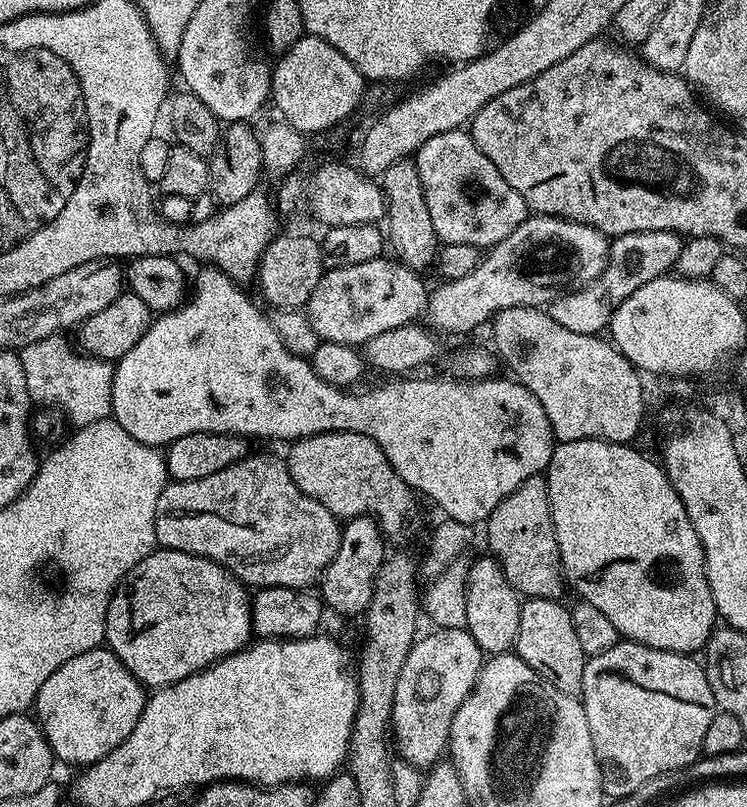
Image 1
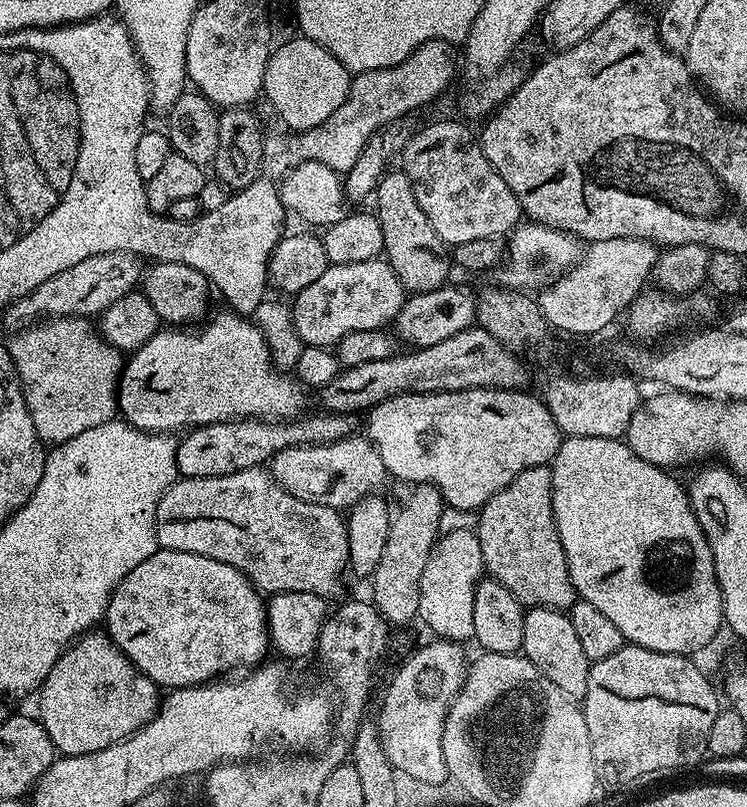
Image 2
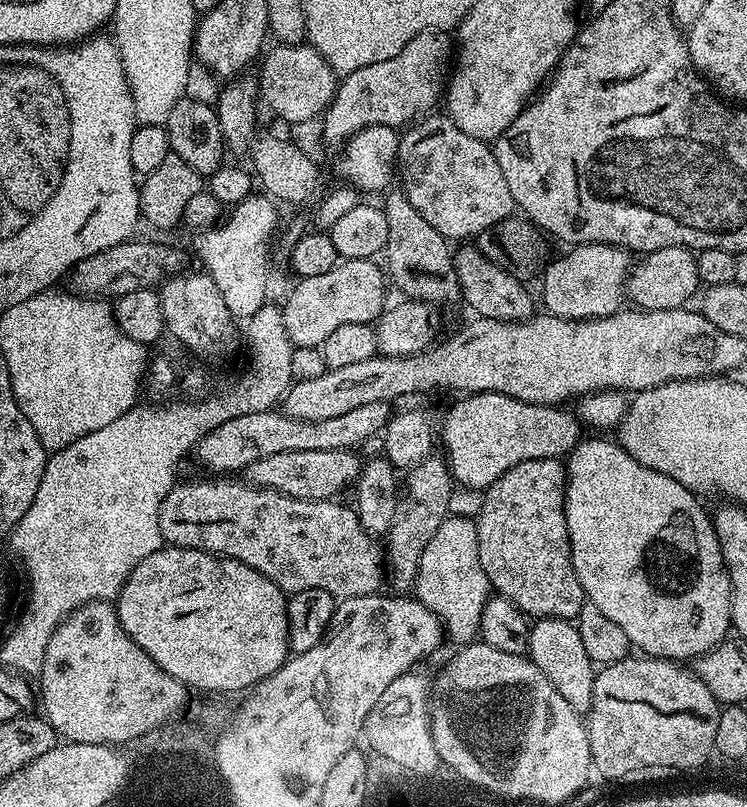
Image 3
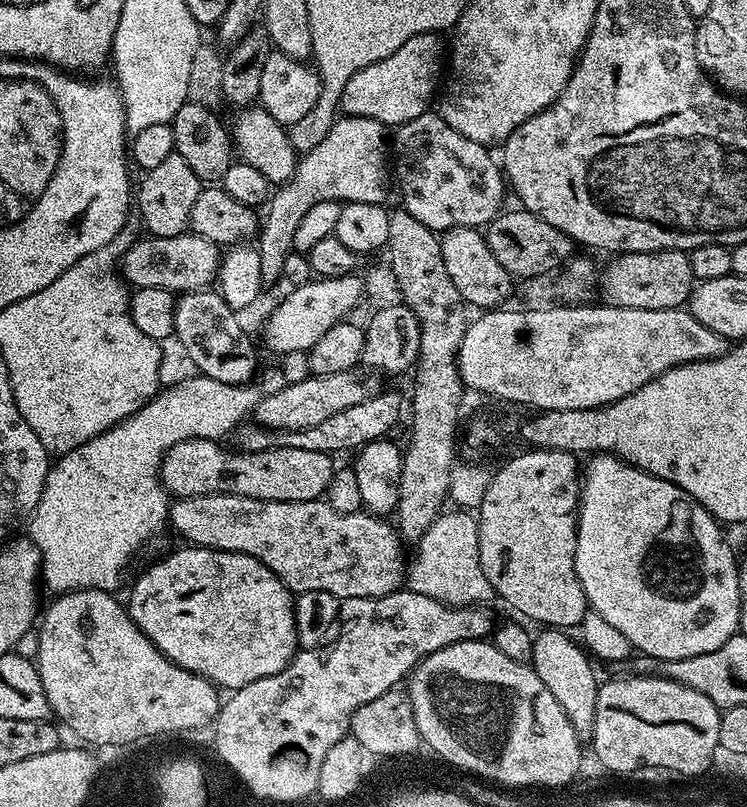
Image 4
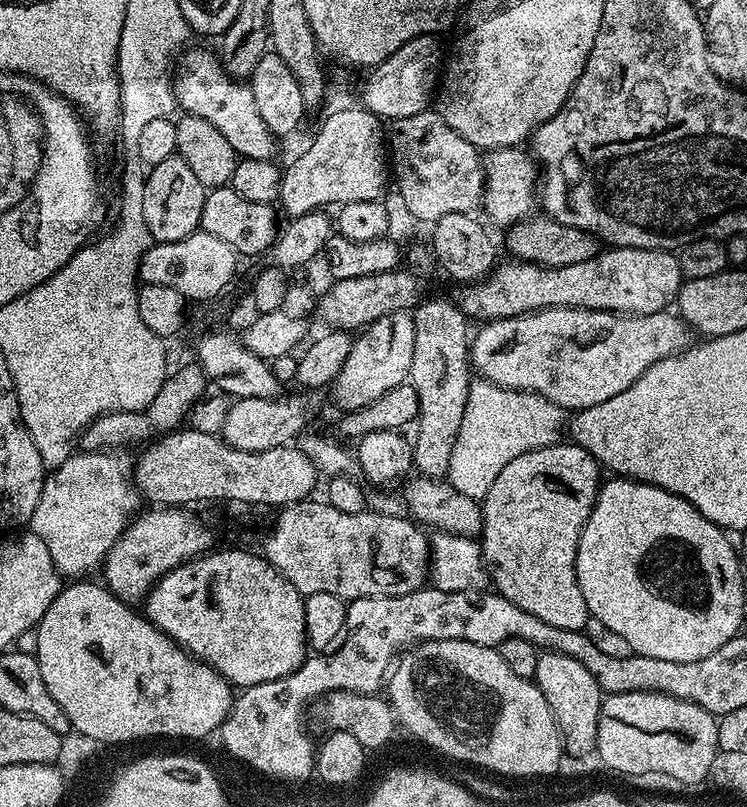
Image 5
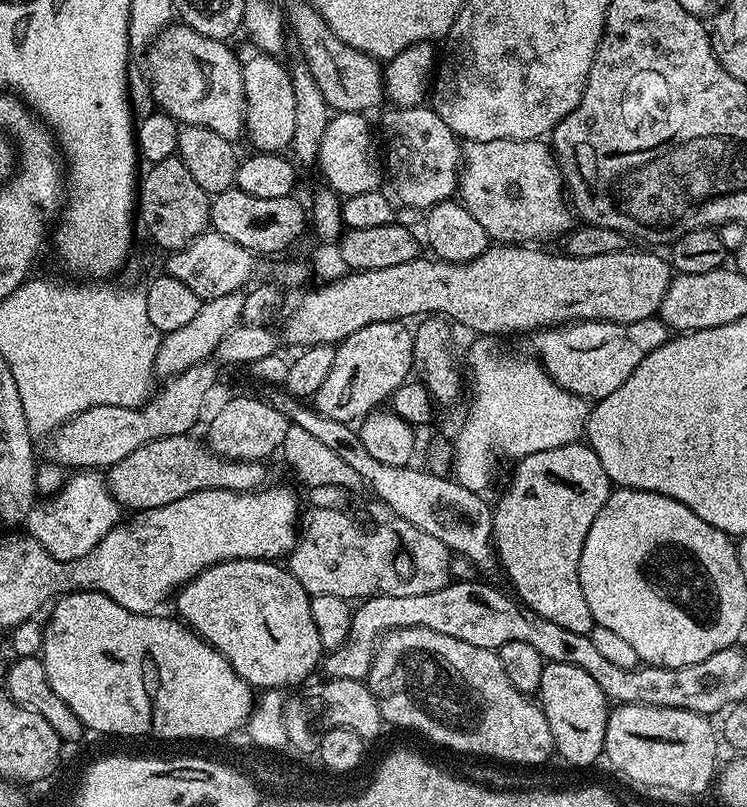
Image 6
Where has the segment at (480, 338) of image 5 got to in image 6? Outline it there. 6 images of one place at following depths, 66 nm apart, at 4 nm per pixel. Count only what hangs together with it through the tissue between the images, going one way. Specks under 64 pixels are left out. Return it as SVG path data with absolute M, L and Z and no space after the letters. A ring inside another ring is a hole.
M651 316L642 322L619 324L605 320L578 320L575 324L561 324L555 328L537 331L531 337L544 371L555 384L567 392L582 396L589 402L595 402L614 394L630 374L658 346L669 340L670 330L664 321Z

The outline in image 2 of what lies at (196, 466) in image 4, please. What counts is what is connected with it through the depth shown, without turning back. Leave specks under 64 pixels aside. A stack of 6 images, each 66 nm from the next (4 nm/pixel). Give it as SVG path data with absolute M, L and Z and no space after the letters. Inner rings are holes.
M360 434L329 444L294 446L282 450L272 457L270 471L285 492L294 494L294 498L337 510L350 510L359 500L380 490L386 481L382 458L375 444Z

